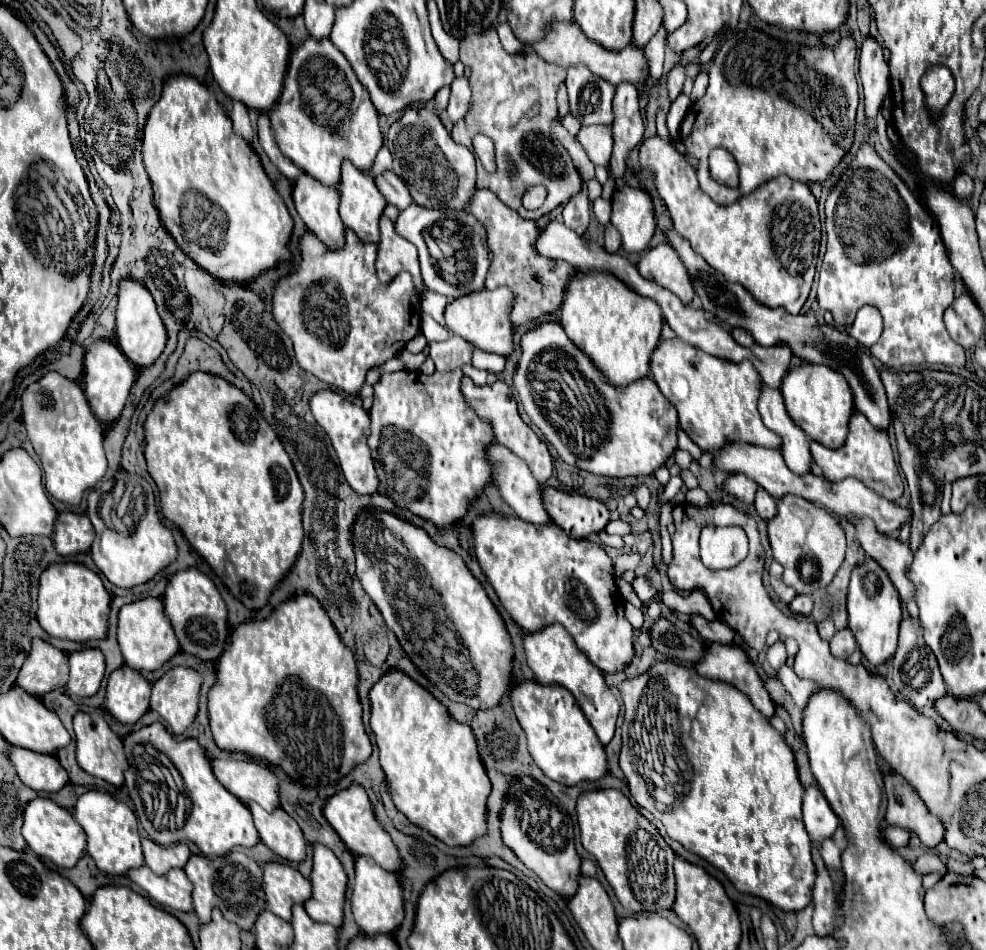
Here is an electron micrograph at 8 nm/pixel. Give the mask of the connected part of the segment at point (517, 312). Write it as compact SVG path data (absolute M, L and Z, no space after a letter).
M491 190L475 192L473 214L483 224L487 232L487 244L493 252L493 262L487 272L485 288L493 290L497 286L509 286L515 292L511 322L515 326L521 326L543 314L557 312L563 304L563 292L567 288L567 280L575 272L575 266L567 266L567 262L559 262L535 254L535 238L541 232L537 222L521 218L515 210L505 206Z

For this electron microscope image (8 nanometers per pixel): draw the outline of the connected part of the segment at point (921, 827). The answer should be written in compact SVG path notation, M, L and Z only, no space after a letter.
M887 768L885 772L891 774L891 788L887 788L887 824L907 828L915 832L925 846L935 848L945 836L943 822L939 822L939 818L935 818L935 814L927 810L917 790L905 778L899 778L891 768Z

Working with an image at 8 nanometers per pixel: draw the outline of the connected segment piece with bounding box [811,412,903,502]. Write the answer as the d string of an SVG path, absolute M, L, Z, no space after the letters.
M855 412L851 416L851 430L849 430L849 436L841 448L831 450L831 448L821 448L821 444L817 444L817 442L811 442L811 454L813 454L813 460L823 468L823 476L827 480L837 482L847 476L859 476L861 482L865 482L875 492L879 492L895 502L901 498L903 480L899 476L897 462L891 452L889 436L887 436L887 432L871 426L871 422L859 412Z

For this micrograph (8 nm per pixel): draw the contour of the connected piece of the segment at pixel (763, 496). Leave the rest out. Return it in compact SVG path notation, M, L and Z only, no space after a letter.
M759 488L757 496L755 496L755 508L763 520L771 520L775 516L775 510L777 510L777 500L767 490Z

